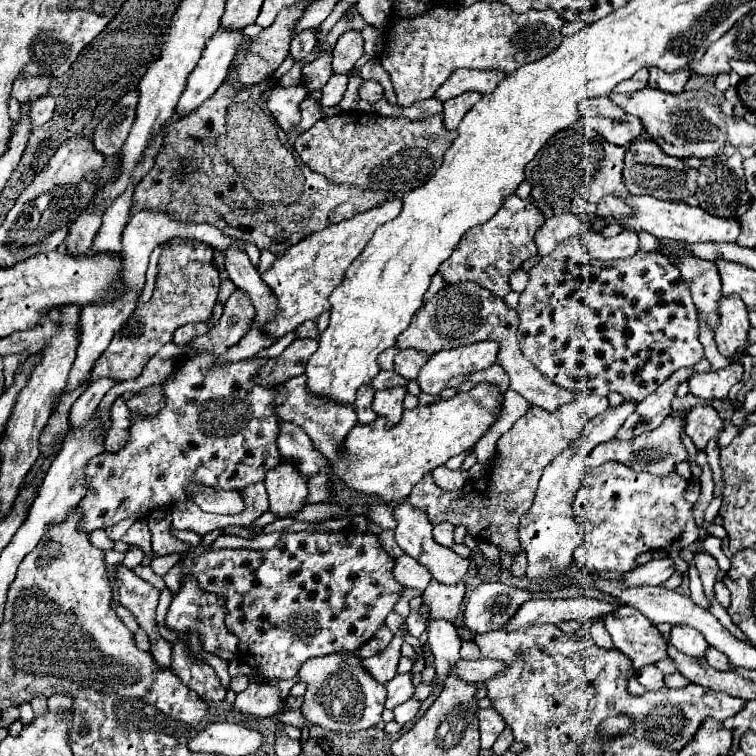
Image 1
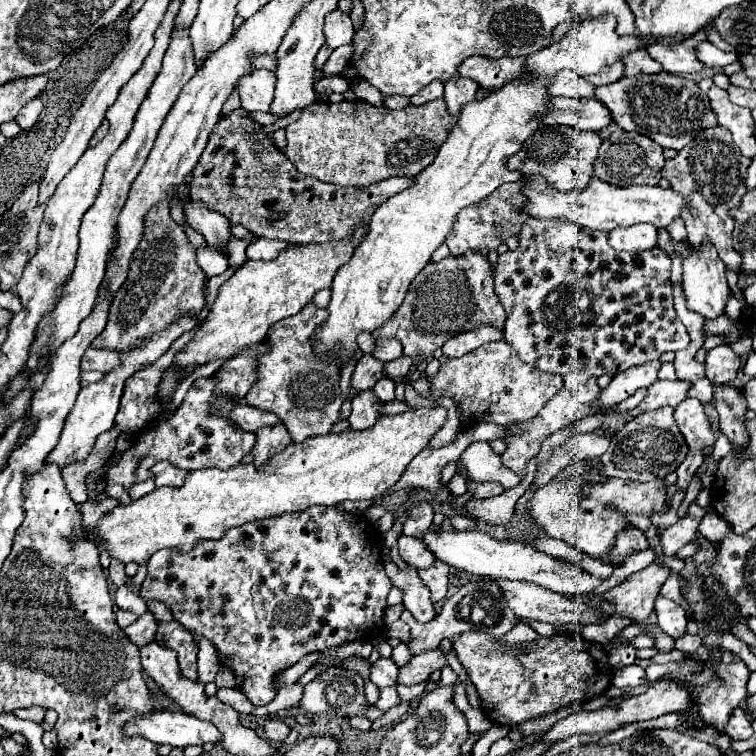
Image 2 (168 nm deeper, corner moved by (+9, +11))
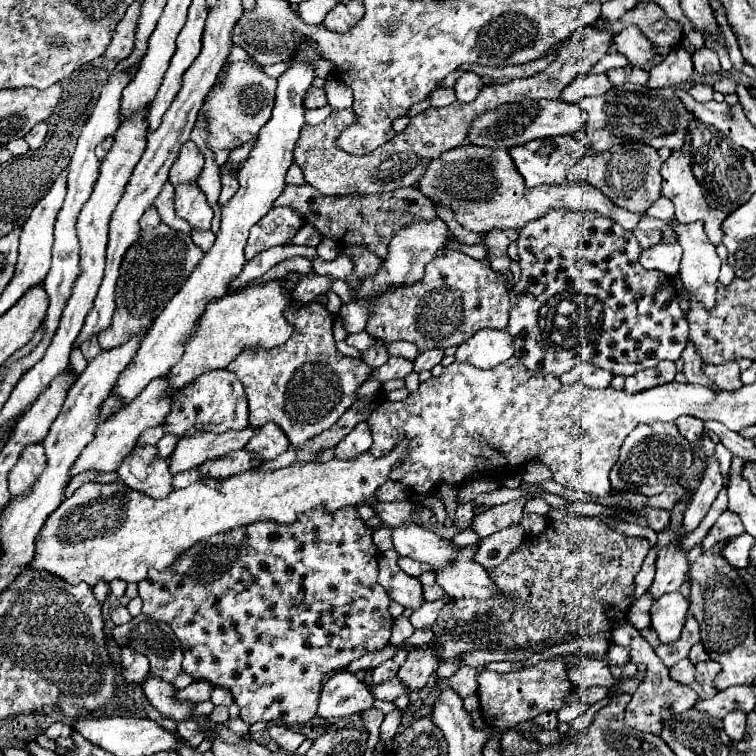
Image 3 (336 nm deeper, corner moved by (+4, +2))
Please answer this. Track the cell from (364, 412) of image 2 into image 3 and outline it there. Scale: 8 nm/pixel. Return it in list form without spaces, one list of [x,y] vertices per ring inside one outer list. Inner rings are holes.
[[[363,421],[361,425],[355,425],[355,429],[347,437],[343,437],[343,441],[335,447],[335,453],[341,459],[357,457],[357,455],[369,451],[371,443],[373,443],[373,439],[371,439],[371,433],[369,433],[369,423]]]

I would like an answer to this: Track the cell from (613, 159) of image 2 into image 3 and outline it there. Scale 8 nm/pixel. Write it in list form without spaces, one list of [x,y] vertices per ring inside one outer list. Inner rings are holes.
[[[629,143],[629,145],[613,145],[613,149],[603,153],[585,155],[571,171],[569,181],[589,181],[599,187],[605,195],[609,195],[615,205],[631,211],[631,213],[645,213],[661,195],[661,159],[657,151],[643,143]]]

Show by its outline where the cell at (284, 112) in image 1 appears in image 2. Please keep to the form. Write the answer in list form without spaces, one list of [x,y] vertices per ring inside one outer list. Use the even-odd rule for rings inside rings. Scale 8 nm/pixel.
[[[252,70],[244,74],[234,90],[238,90],[240,106],[246,112],[268,112],[274,96],[274,72],[270,70]]]

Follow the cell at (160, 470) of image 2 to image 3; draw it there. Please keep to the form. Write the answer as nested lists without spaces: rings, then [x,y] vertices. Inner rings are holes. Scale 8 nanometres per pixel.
[[[153,445],[135,447],[123,465],[119,465],[117,473],[127,487],[161,499],[173,491],[173,475],[167,461],[155,461],[155,455],[157,447]]]

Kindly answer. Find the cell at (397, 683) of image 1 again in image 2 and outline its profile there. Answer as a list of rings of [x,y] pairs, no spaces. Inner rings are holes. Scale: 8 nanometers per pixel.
[[[380,658],[378,662],[374,662],[370,666],[370,680],[378,688],[394,686],[396,684],[396,672],[398,672],[398,666],[394,664],[392,658]]]

